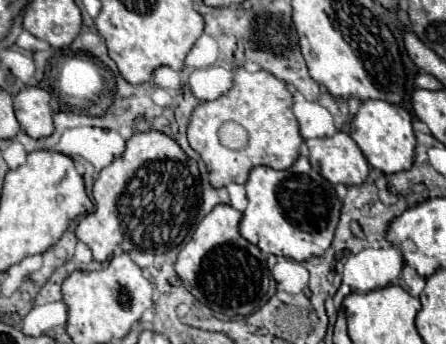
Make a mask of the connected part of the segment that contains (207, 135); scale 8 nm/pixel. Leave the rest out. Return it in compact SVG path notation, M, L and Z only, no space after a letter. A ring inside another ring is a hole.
M239 67L235 69L235 81L233 87L229 89L229 93L225 93L223 97L215 99L215 101L207 101L207 103L199 103L191 115L189 127L187 127L187 139L189 145L199 153L199 157L205 161L207 171L209 171L209 183L219 189L225 187L229 183L245 183L247 175L253 167L257 165L267 165L273 169L289 169L295 159L299 157L299 147L301 147L301 135L299 135L299 125L295 115L291 115L291 107L293 107L293 99L291 93L287 91L285 83L281 79L277 79L275 75L267 73L267 71L257 71L257 73L249 73L247 69ZM225 121L235 121L239 125L243 125L249 133L249 143L239 143L233 149L221 145L219 141L219 127Z

